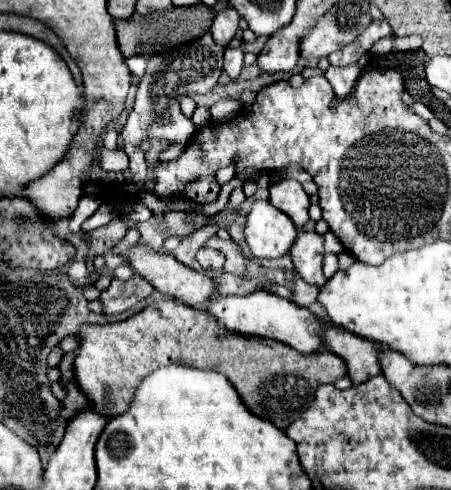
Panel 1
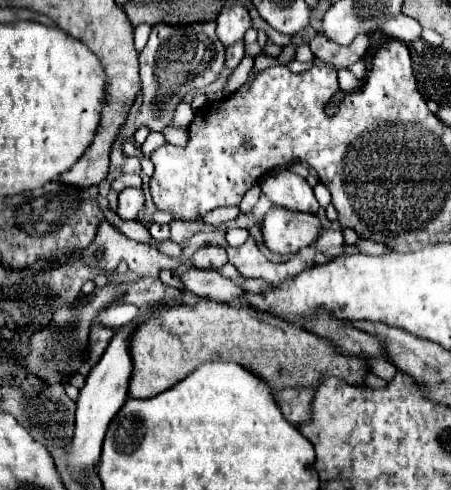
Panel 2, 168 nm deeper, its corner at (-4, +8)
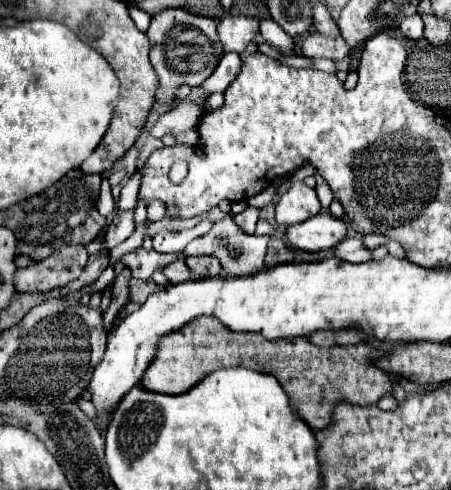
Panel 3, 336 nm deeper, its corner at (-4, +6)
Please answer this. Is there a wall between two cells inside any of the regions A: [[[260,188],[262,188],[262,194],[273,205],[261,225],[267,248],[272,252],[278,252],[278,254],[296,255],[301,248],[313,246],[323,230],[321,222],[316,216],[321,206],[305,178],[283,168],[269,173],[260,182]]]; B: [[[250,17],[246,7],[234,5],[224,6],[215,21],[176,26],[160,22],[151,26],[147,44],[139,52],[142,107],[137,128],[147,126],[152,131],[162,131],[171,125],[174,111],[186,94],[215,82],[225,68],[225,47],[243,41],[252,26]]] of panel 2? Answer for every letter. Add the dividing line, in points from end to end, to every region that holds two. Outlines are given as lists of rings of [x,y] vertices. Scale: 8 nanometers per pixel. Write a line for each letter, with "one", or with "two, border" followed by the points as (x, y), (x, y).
A: two, border (273, 206), (276, 205), (295, 211), (315, 214)
B: two, border (215, 20), (215, 34), (225, 46)

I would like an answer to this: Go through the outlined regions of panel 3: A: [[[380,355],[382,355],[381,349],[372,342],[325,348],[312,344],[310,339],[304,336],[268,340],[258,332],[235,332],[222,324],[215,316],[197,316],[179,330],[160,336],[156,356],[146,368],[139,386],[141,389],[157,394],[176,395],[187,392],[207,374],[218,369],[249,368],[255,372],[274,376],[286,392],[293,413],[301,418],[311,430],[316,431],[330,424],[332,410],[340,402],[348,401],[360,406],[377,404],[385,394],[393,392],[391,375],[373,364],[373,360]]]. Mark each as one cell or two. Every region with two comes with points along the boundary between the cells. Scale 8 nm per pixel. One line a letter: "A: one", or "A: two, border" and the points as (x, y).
A: one

